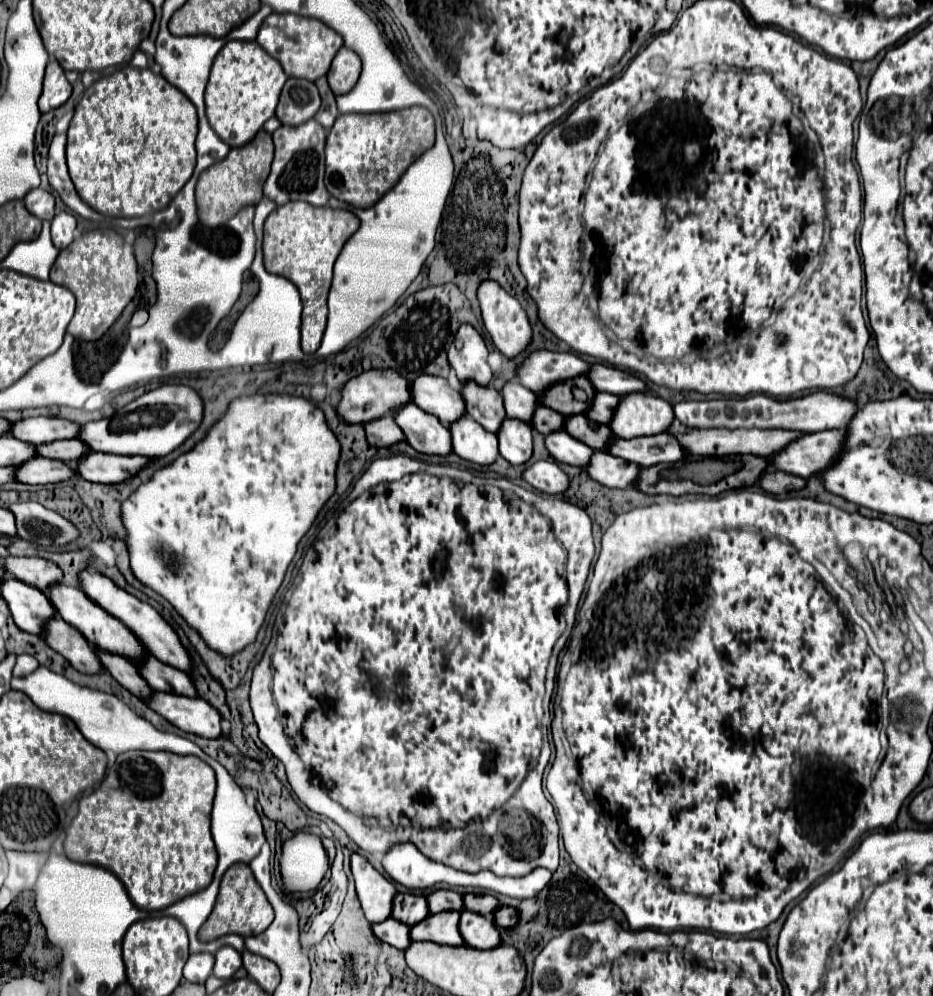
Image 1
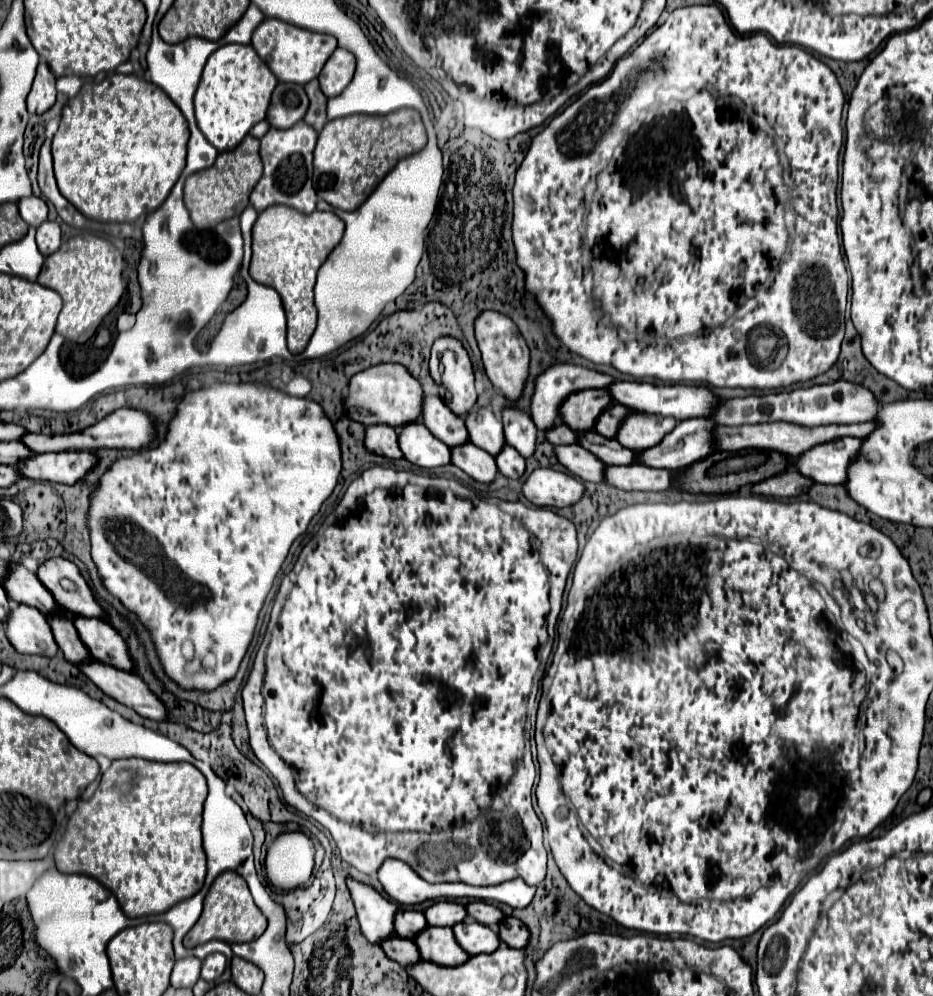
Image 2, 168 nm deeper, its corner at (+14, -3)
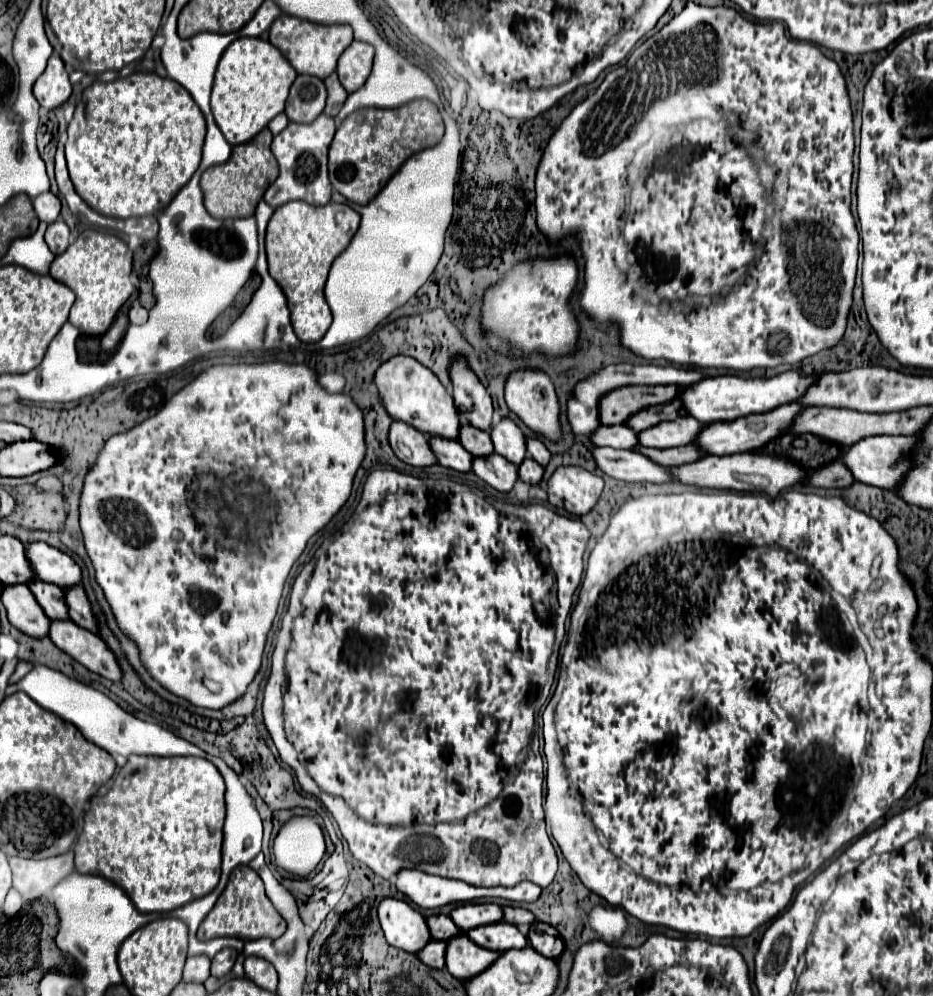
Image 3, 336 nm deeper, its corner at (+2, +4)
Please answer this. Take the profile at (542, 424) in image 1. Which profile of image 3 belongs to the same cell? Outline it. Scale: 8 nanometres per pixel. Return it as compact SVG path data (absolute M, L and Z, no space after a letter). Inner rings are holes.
M599 425L599 429L593 435L589 435L589 439L593 445L605 445L613 449L633 449L639 443L637 433L633 433L625 425Z

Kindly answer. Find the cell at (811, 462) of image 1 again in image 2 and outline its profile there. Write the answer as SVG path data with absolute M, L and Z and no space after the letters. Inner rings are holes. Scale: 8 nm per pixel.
M841 438L805 452L795 464L795 468L821 484L845 484L847 468L859 456L863 440L859 438Z

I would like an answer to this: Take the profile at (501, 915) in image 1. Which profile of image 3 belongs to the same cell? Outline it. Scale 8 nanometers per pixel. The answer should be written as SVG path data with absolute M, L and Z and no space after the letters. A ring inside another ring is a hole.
M533 923L533 927L527 933L529 945L537 949L541 955L555 959L563 951L563 939L561 935L547 923Z

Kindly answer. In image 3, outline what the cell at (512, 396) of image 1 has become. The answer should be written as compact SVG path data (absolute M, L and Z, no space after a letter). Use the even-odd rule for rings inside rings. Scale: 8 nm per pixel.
M529 437L527 439L527 455L533 457L543 467L549 463L549 457L551 457L549 449L545 447L545 443L541 439L537 439L537 437Z

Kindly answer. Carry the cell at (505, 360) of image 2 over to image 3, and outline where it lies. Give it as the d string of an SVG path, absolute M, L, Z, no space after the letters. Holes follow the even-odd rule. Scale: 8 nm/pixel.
M517 369L507 375L505 381L505 401L513 413L521 417L525 425L529 425L533 431L557 441L561 437L559 433L559 401L553 389L553 383L549 375L541 369Z

